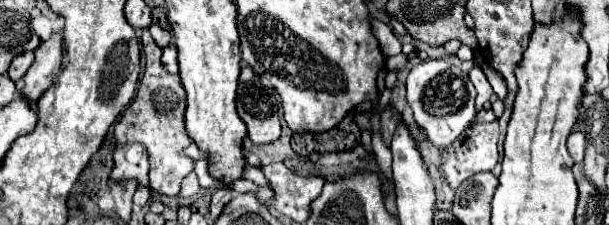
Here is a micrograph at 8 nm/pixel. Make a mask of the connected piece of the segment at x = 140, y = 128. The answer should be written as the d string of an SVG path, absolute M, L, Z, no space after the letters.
M142 30L142 48L146 56L144 74L132 104L122 112L120 120L114 126L114 134L120 142L142 142L148 148L150 162L150 186L166 196L178 196L182 178L194 170L194 160L182 156L180 150L190 146L192 140L184 126L184 110L186 110L186 92L182 90L182 82L178 74L170 74L164 70L160 56L162 48L152 40L150 32Z

